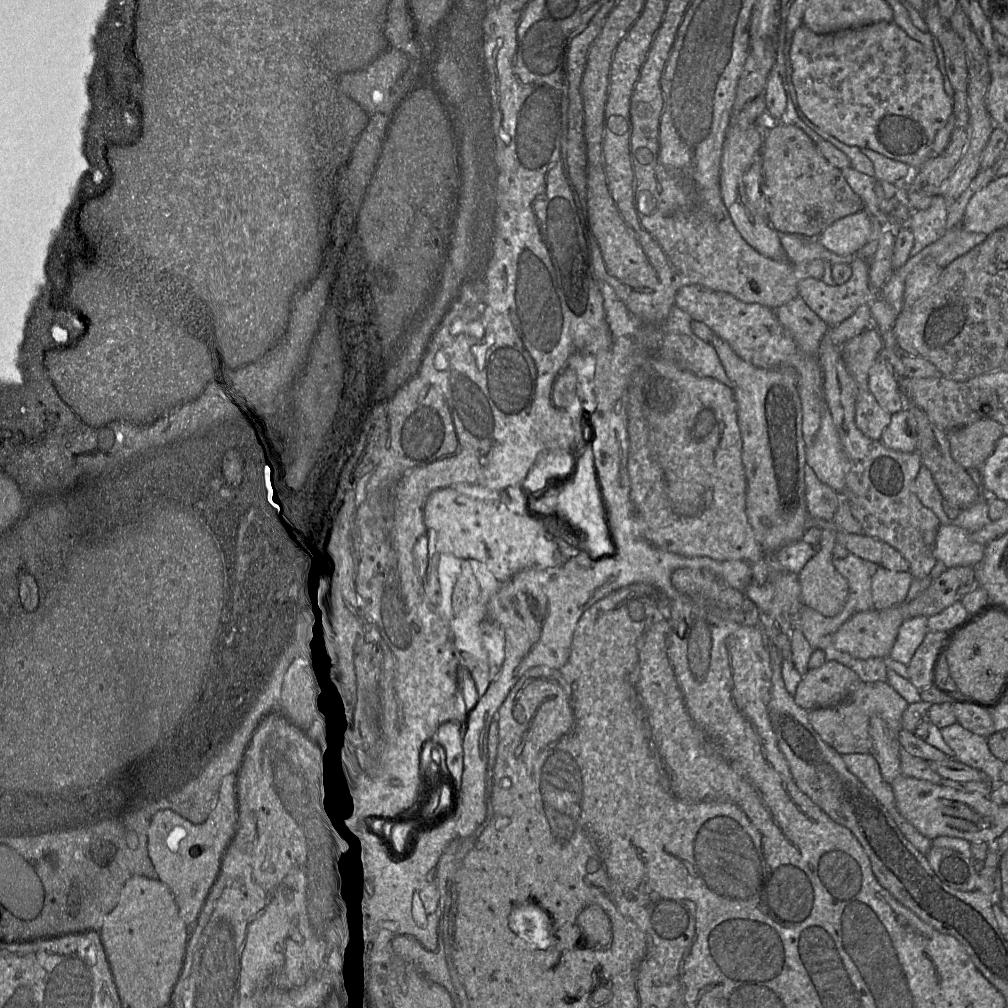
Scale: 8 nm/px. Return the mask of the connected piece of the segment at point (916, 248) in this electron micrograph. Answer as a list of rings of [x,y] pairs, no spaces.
[[[937,195],[927,209],[911,212],[906,224],[914,235],[910,257],[944,236],[947,230],[948,203],[944,197]]]

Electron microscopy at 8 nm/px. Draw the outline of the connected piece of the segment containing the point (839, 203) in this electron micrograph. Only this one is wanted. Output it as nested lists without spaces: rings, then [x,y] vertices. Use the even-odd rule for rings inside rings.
[[[789,122],[770,124],[763,131],[761,162],[768,201],[767,220],[780,235],[796,234],[805,238],[818,238],[835,221],[864,211],[863,201],[849,186],[841,170],[822,155],[816,143],[806,133]]]

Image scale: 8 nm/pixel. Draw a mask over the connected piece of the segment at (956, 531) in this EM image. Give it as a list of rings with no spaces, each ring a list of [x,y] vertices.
[[[940,525],[934,548],[934,556],[947,568],[974,566],[984,556],[984,546],[971,541],[969,531],[954,525]]]

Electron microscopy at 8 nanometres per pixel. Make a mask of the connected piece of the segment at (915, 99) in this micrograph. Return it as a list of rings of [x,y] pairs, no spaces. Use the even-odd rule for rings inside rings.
[[[876,22],[859,27],[840,30],[828,34],[817,34],[806,26],[799,26],[792,37],[789,51],[792,66],[792,84],[796,99],[802,112],[826,133],[836,137],[841,142],[870,149],[888,158],[898,160],[910,166],[912,171],[919,169],[932,155],[932,145],[937,132],[942,129],[953,115],[953,98],[944,90],[944,82],[938,67],[938,59],[933,50],[910,38],[897,24],[892,22]]]

